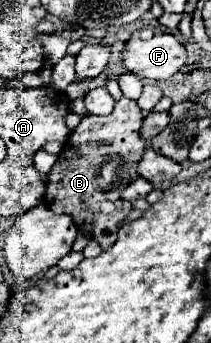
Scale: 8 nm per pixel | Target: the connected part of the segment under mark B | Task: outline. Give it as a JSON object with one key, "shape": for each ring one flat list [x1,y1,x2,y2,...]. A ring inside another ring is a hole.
{"shape":[[124,95,116,101,110,115,84,115,48,173,44,195,48,209,70,215,76,227,82,233,86,227,102,249,108,249,116,241,118,227,132,209,132,205,122,201,120,195,130,181,138,179,138,163,148,149,148,141,140,135,142,119,144,115,138,103]]}

